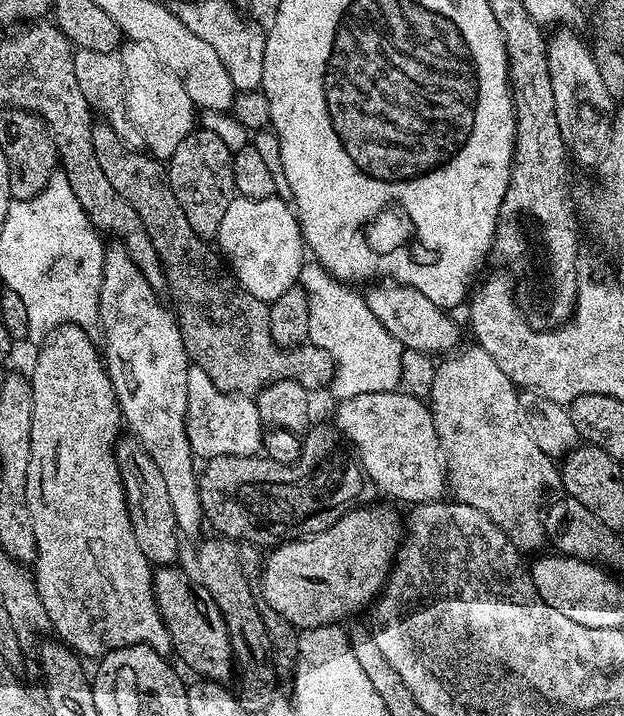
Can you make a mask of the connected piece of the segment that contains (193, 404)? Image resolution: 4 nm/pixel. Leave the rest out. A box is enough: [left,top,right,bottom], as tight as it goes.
[186,367,265,462]

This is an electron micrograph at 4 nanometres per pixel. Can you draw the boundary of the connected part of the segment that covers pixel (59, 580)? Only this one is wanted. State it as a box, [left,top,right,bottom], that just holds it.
[26,324,172,658]

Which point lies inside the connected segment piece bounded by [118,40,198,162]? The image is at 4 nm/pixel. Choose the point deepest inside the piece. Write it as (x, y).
(160, 109)

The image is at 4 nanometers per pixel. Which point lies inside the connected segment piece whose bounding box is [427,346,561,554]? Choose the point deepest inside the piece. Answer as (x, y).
(494, 464)

